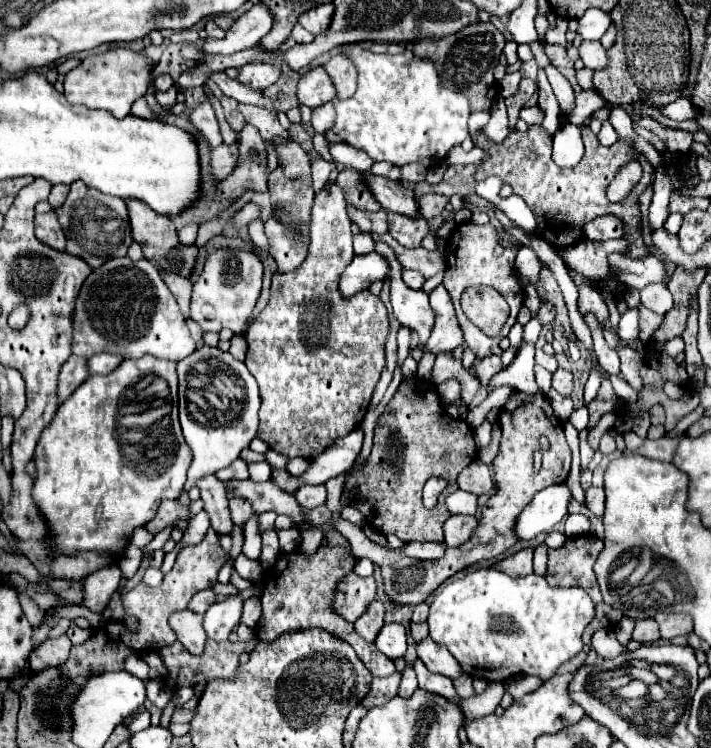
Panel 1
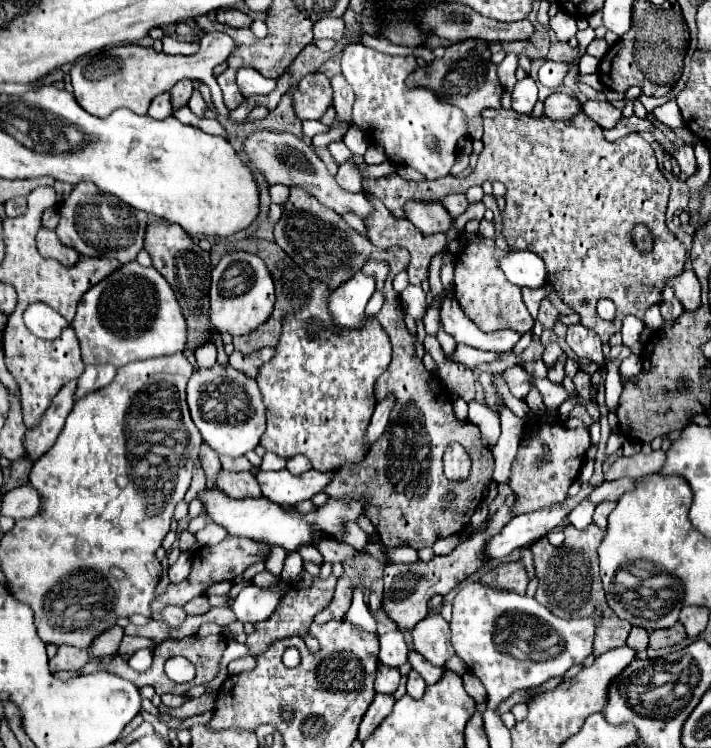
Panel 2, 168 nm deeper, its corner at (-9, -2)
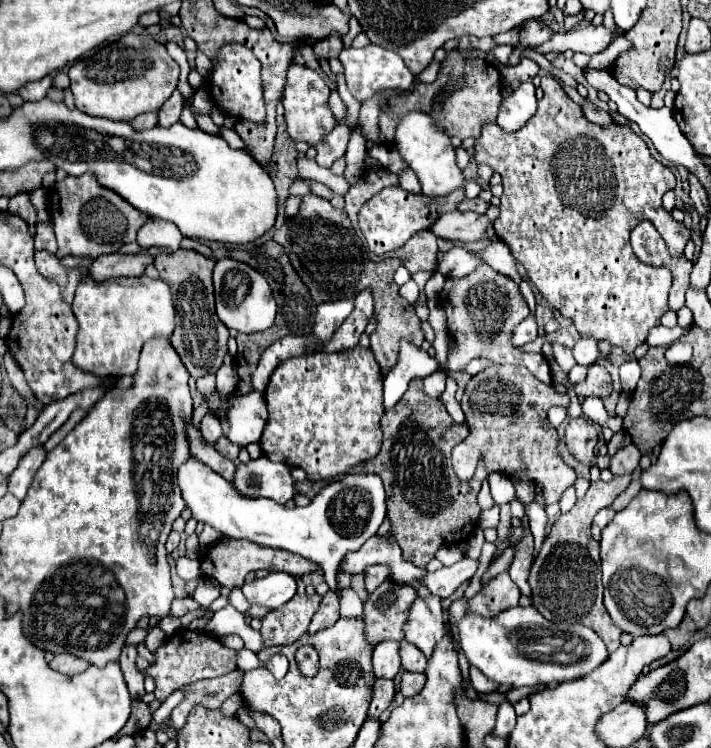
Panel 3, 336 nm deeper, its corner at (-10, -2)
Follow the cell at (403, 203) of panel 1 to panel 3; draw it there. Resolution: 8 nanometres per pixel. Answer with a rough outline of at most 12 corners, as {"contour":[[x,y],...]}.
{"contour":[[447,212],[429,228],[453,242],[481,240],[489,220],[475,212]]}

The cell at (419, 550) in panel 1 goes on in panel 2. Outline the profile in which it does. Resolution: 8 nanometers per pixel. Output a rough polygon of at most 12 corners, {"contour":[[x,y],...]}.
{"contour":[[462,534],[440,538],[432,548],[448,554],[462,542]]}

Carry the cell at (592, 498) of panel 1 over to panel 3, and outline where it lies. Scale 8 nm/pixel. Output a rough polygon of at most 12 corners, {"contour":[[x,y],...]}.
{"contour":[[603,508],[593,520],[593,536],[599,540],[601,530],[611,522],[615,510]]}

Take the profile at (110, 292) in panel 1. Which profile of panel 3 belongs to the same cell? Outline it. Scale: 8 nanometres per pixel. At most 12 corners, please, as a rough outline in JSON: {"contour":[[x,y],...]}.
{"contour":[[161,278],[77,286],[73,362],[131,376],[149,338],[171,338]]}

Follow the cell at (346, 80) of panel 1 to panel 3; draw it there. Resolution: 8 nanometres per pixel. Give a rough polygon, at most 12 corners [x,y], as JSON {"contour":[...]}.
{"contour":[[341,120],[317,146],[317,164],[329,168],[345,154],[351,126]]}

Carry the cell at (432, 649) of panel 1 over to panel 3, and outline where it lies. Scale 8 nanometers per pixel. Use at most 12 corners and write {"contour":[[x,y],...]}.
{"contour":[[439,596],[417,598],[403,632],[431,658],[445,636]]}

